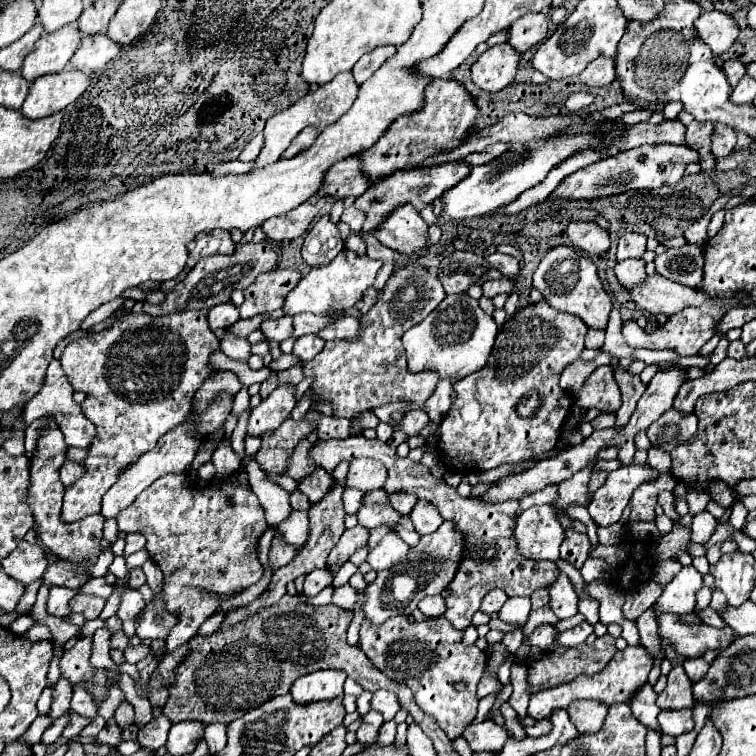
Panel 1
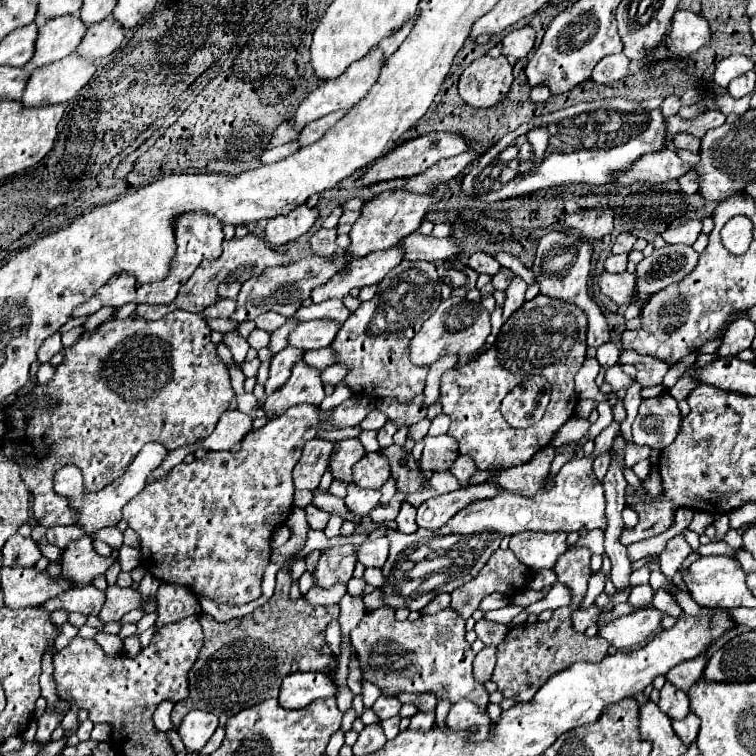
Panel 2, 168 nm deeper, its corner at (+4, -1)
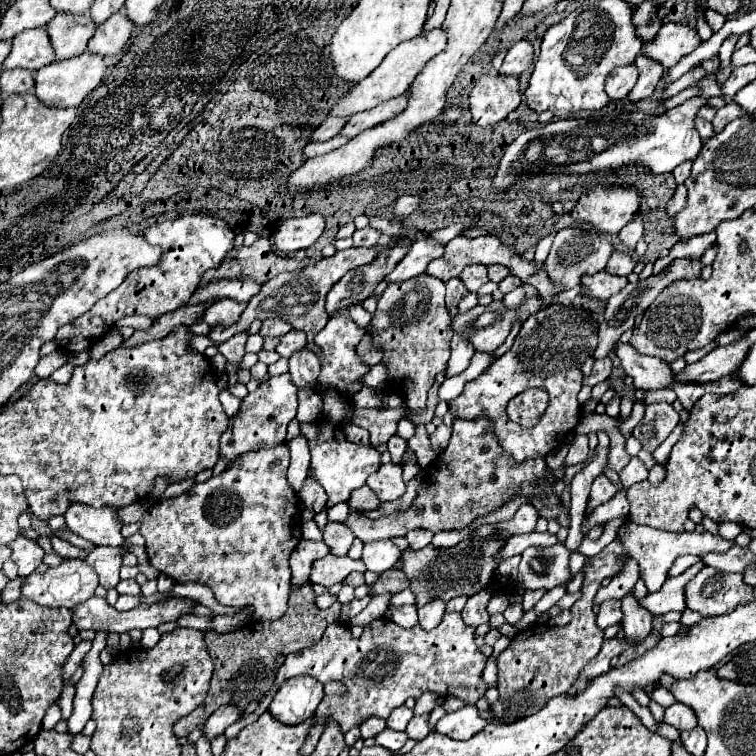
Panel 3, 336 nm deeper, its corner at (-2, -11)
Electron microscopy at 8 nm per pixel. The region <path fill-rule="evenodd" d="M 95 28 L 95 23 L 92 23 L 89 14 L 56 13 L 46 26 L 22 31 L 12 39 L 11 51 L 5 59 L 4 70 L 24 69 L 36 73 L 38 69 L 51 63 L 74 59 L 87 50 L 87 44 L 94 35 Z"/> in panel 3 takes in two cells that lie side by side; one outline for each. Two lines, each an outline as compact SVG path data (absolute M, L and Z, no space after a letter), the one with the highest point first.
M56 13L55 17L46 25L50 43L55 52L55 62L74 59L85 52L95 28L95 23L92 23L89 14Z
M46 26L22 31L14 39L4 70L24 69L36 73L55 62L55 52L50 43Z

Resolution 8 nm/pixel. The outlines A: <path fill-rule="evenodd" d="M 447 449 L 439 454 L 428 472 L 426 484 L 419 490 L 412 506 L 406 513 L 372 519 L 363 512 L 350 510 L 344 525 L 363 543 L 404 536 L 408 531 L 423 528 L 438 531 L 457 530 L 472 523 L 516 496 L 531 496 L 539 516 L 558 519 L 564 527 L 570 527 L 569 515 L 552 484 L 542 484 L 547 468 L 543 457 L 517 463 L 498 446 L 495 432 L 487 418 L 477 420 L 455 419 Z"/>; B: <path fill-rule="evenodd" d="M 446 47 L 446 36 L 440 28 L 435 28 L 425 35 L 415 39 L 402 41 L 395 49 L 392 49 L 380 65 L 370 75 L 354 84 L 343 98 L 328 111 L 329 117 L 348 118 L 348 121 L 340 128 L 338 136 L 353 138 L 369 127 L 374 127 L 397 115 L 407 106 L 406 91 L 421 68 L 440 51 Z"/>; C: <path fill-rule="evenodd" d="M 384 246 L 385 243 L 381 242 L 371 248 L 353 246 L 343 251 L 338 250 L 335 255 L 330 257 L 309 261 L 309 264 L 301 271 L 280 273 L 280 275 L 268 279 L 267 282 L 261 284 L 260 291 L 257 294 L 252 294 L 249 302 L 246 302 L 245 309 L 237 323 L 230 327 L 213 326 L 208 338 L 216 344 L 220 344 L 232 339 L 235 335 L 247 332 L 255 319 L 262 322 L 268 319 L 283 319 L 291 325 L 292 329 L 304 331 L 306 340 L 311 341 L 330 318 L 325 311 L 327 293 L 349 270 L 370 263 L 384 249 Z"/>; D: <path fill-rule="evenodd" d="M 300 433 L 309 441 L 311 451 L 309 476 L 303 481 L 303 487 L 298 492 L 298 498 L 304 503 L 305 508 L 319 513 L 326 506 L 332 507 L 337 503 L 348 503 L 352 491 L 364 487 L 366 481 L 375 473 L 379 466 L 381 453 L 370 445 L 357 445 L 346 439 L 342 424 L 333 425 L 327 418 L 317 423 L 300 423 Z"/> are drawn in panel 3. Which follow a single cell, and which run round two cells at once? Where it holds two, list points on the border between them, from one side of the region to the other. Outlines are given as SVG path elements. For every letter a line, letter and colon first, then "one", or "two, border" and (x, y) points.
A: one
B: two, border (405, 94), (389, 98), (367, 110), (356, 112), (348, 118)
C: one
D: two, border (309, 474), (322, 486), (327, 497), (326, 505)

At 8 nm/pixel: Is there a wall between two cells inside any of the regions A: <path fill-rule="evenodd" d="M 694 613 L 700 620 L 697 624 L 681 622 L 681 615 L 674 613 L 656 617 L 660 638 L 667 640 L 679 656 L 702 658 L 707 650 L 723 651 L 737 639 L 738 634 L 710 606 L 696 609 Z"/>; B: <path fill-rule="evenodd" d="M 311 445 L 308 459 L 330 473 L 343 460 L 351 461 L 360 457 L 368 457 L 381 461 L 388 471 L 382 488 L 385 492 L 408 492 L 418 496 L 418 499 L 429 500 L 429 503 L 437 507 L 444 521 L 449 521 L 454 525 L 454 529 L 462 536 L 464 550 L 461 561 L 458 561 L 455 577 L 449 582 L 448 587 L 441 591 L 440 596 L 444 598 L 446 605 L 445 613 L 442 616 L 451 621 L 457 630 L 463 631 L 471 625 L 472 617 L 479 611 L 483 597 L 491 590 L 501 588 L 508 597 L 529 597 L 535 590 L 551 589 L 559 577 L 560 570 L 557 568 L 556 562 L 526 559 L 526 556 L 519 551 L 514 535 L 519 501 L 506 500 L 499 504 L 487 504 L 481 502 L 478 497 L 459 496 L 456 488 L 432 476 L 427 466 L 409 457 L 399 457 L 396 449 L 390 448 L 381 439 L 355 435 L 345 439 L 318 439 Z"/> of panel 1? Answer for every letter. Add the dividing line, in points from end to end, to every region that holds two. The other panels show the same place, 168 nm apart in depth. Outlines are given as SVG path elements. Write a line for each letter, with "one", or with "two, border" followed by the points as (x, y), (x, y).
A: two, border (700, 622), (702, 621), (719, 628), (726, 625)
B: one

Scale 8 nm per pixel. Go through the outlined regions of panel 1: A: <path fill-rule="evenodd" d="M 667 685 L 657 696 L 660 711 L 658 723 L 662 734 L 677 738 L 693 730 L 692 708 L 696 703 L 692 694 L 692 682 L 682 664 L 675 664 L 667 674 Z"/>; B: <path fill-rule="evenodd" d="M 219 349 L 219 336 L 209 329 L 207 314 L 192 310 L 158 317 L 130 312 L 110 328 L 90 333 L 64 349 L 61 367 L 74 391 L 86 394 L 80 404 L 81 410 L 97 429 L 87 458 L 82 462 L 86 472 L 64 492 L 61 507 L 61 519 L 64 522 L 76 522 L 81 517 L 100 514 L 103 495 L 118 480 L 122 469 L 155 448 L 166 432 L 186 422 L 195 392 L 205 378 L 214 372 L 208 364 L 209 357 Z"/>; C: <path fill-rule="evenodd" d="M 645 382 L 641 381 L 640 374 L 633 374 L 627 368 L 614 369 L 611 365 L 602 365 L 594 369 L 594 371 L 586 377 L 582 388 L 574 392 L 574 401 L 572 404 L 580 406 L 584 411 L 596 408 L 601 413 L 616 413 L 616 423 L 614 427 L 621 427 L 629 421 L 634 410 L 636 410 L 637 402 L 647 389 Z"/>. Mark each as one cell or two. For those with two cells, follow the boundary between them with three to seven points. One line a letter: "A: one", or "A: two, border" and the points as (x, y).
A: two, border (660, 709), (675, 709), (690, 709)
B: one
C: two, border (614, 369), (613, 379), (618, 386), (621, 396), (621, 403), (616, 409), (616, 413)

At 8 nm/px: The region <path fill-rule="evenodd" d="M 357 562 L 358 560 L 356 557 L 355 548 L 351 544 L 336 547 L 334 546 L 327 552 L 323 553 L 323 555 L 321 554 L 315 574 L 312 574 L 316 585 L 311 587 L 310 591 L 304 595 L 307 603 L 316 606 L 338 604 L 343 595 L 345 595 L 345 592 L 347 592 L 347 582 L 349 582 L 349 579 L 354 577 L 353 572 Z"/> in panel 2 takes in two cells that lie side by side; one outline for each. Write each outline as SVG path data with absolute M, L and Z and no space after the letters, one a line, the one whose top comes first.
M353 545L334 546L321 554L315 574L312 574L314 583L322 588L331 587L336 583L347 584L349 579L354 577L357 562Z
M336 583L336 585L328 588L315 585L311 587L310 591L304 596L310 605L329 606L338 604L343 595L345 595L345 592L347 592L347 589L344 583Z

